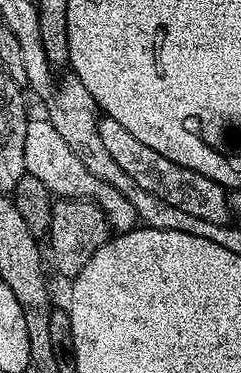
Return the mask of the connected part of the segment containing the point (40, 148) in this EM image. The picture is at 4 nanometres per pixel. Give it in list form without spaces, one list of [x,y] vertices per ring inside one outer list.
[[[30,118],[26,122],[26,133],[24,134],[26,175],[40,178],[40,182],[44,182],[44,186],[48,186],[48,190],[55,197],[85,198],[94,201],[106,215],[106,220],[115,233],[129,232],[139,223],[132,202],[128,202],[128,198],[124,198],[124,194],[120,194],[120,190],[116,190],[116,186],[108,186],[108,182],[93,176],[84,166],[84,162],[80,162],[80,158],[76,158],[76,154],[72,154],[72,150],[68,150],[68,142],[64,142],[64,138],[60,138],[60,134],[56,134],[56,126],[52,126],[50,119],[41,119]]]

